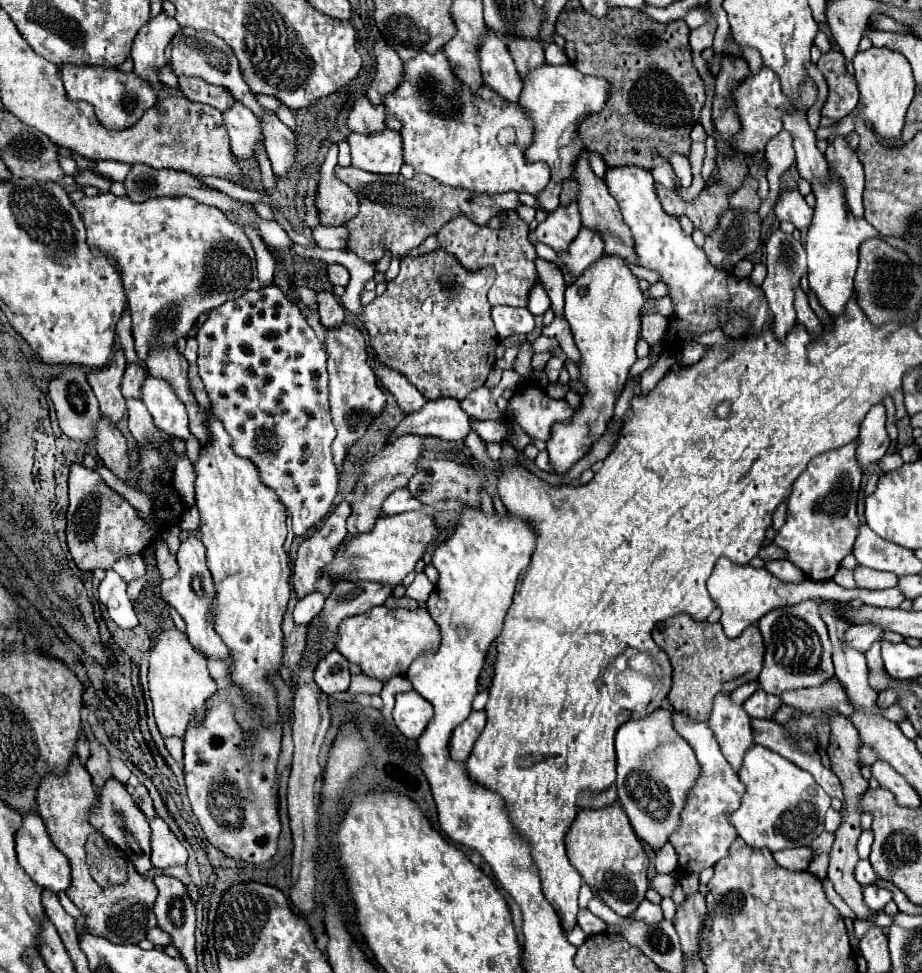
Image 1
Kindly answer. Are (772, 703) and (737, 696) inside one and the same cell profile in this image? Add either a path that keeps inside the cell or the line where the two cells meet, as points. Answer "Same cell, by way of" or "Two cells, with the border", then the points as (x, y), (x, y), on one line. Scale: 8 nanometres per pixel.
Two cells, with the border (742, 705), (760, 688)

